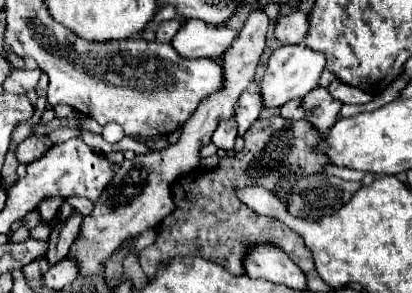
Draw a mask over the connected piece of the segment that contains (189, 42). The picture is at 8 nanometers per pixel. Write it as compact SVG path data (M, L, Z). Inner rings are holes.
M190 19L172 39L172 47L182 57L220 57L236 41L240 29L212 27L200 19Z

